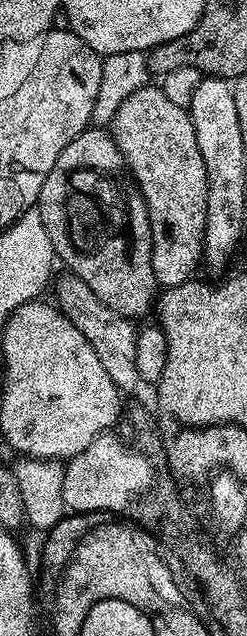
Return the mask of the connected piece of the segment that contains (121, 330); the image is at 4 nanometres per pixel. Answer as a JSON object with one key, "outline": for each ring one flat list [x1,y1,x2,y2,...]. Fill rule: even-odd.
{"outline":[[64,272,64,277,54,282,55,287,54,300,57,302,57,308,60,313,65,314,69,323,89,339,89,347,93,347,97,359,101,359,101,367,105,367,105,375,124,394,131,393,135,388,141,385,137,373,137,325,134,320,117,315,75,273],[59,300,59,301,58,301]]}

